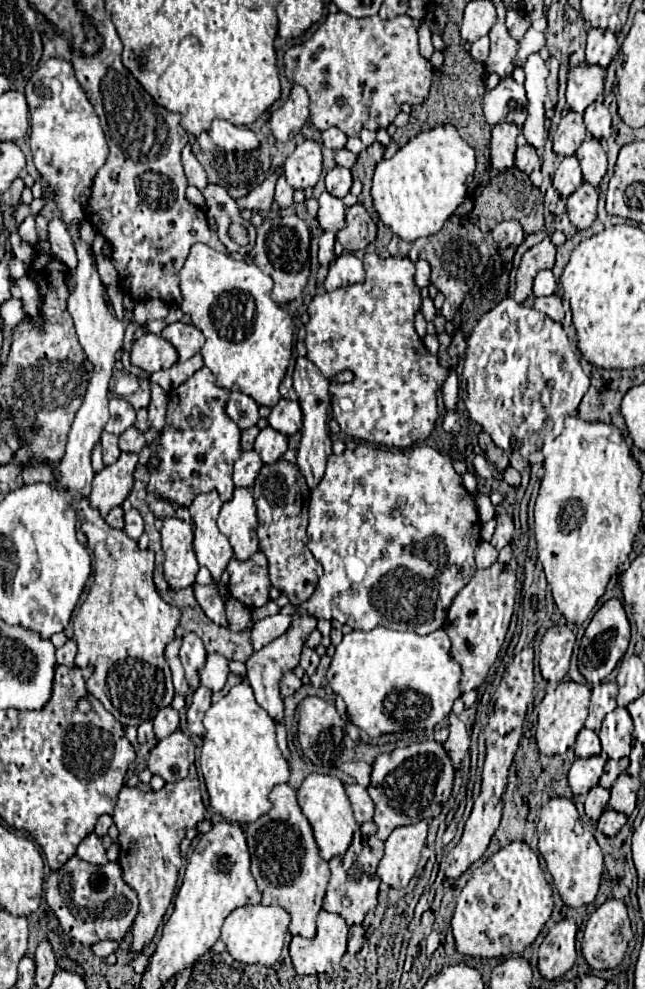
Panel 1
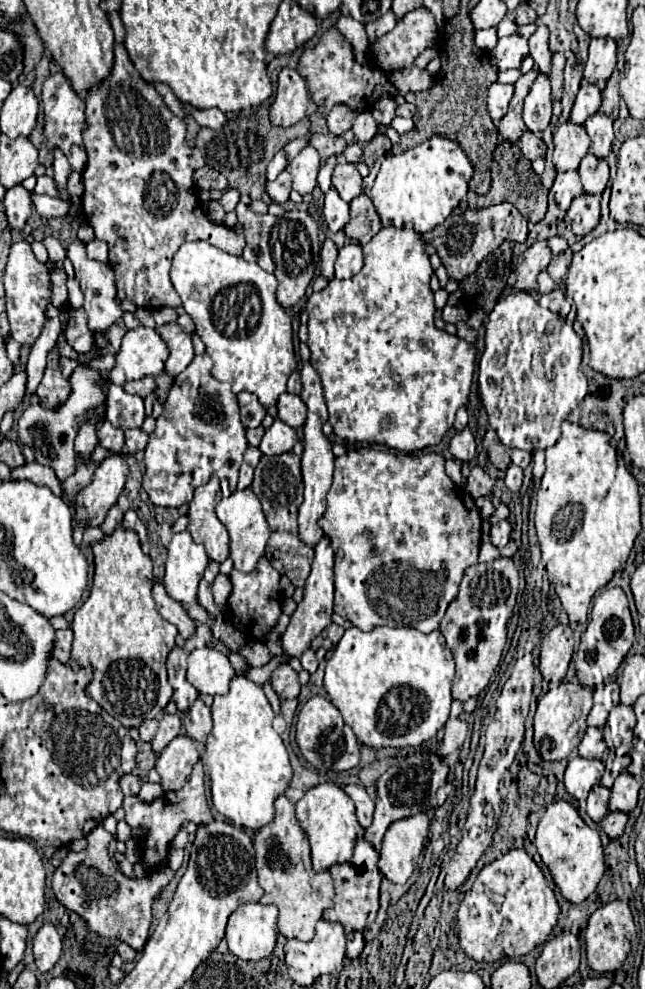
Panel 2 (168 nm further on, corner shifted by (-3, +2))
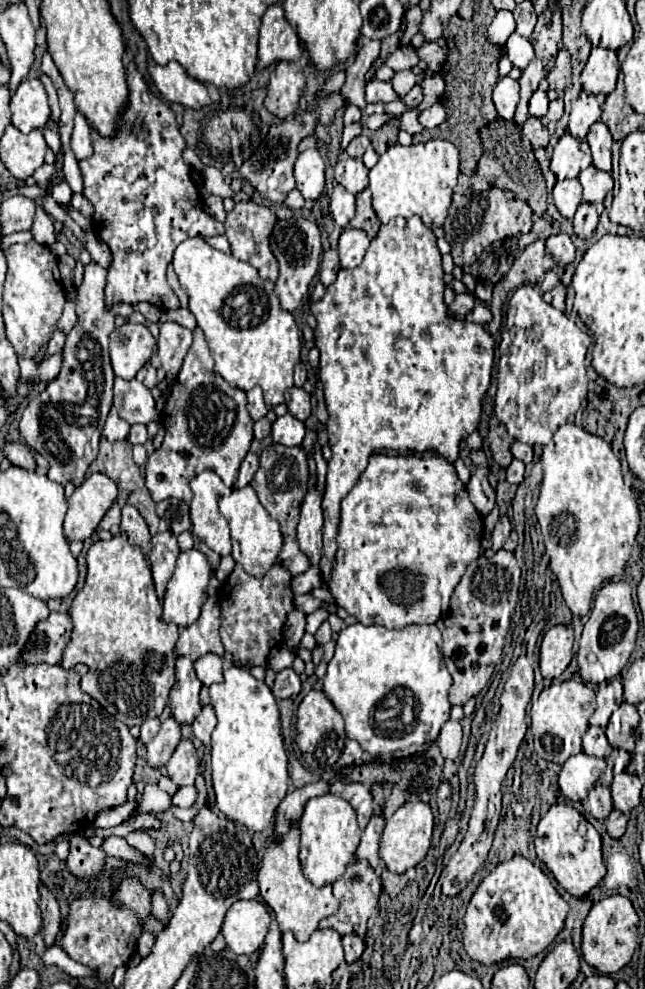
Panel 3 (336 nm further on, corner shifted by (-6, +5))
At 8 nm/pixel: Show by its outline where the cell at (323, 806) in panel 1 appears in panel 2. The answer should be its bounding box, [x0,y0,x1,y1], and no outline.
[296,783,358,871]

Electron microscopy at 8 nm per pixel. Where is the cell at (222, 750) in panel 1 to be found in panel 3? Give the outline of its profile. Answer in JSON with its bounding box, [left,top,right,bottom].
[209,666,289,832]

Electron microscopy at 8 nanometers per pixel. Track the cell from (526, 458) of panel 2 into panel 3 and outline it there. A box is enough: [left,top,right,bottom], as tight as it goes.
[511,442,533,464]

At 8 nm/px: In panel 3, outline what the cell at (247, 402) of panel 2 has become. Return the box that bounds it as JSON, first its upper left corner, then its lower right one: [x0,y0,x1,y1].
[247,386,269,420]

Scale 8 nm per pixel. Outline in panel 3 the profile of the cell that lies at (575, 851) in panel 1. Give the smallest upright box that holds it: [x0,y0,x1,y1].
[533,804,605,896]

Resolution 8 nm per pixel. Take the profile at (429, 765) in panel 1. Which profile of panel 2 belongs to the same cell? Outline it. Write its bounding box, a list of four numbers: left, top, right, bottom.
[366,753,448,849]

